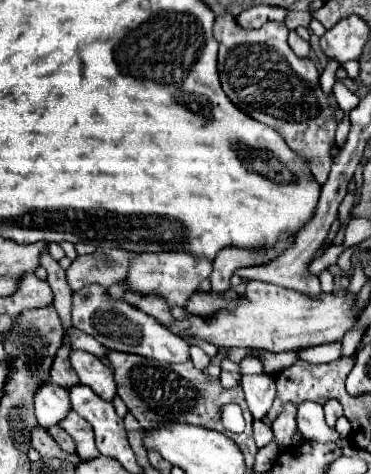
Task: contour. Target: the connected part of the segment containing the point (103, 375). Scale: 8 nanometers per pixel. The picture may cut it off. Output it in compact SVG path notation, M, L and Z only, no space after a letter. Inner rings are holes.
M72 351L72 367L78 373L80 385L90 387L98 397L104 401L112 401L116 397L116 381L114 381L114 371L106 367L104 361L98 357L92 357L90 353L84 351Z

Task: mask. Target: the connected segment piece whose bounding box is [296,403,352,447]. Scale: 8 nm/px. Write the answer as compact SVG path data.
M312 403L298 405L296 421L298 421L298 431L308 441L332 441L338 447L352 447L350 437L342 437L336 429L330 429L326 425L322 405L312 405Z

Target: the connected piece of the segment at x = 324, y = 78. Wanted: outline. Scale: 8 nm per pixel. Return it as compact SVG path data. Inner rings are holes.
M328 61L328 67L326 67L326 69L322 71L322 75L320 75L320 85L322 85L322 91L324 91L326 97L332 97L332 87L334 87L334 83L336 83L334 73L336 73L338 67L340 67L340 65L338 65L336 61Z

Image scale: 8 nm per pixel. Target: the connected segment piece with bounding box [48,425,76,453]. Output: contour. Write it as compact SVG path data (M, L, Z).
M50 427L48 429L48 433L52 435L52 439L64 449L64 451L68 451L68 453L74 453L76 451L76 445L74 445L74 441L72 441L72 437L62 429L62 427Z

